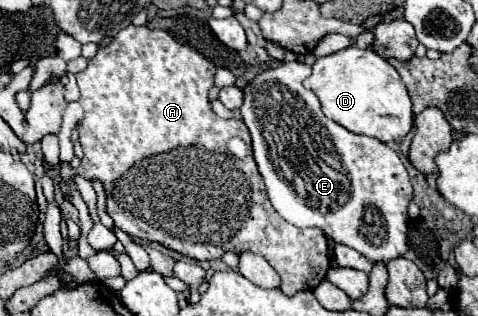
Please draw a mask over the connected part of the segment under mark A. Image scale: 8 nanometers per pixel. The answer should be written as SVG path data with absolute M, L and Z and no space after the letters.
M129 24L127 28L123 28L109 46L99 48L99 52L95 54L95 58L89 60L87 68L83 72L77 74L77 84L81 88L81 98L79 104L85 110L85 118L79 122L77 132L79 132L79 142L83 146L83 160L79 168L71 168L69 164L61 164L59 172L63 176L63 180L73 180L75 174L85 176L87 180L91 178L99 178L105 184L105 194L107 194L107 212L109 216L115 220L115 226L121 228L123 232L127 232L131 238L139 238L139 240L149 240L149 242L159 242L175 252L181 252L193 260L215 260L221 258L225 252L235 252L241 254L245 250L255 252L259 256L263 256L281 276L281 290L285 294L295 294L299 290L313 290L317 284L321 284L325 280L325 274L329 270L329 246L327 246L327 238L319 228L297 228L289 222L285 222L281 216L277 216L277 212L273 210L273 206L269 204L267 192L265 192L265 184L261 180L261 174L257 170L257 164L253 160L251 154L247 154L245 158L235 158L229 150L227 150L227 142L231 138L241 138L247 146L251 146L251 138L249 138L249 130L243 124L243 120L223 120L219 116L215 116L215 112L211 110L211 102L207 98L209 88L213 86L213 76L215 76L215 64L209 62L205 56L201 56L199 52L195 52L193 48L179 44L173 36L169 36L165 30L151 30L147 26L137 28L133 24Z

